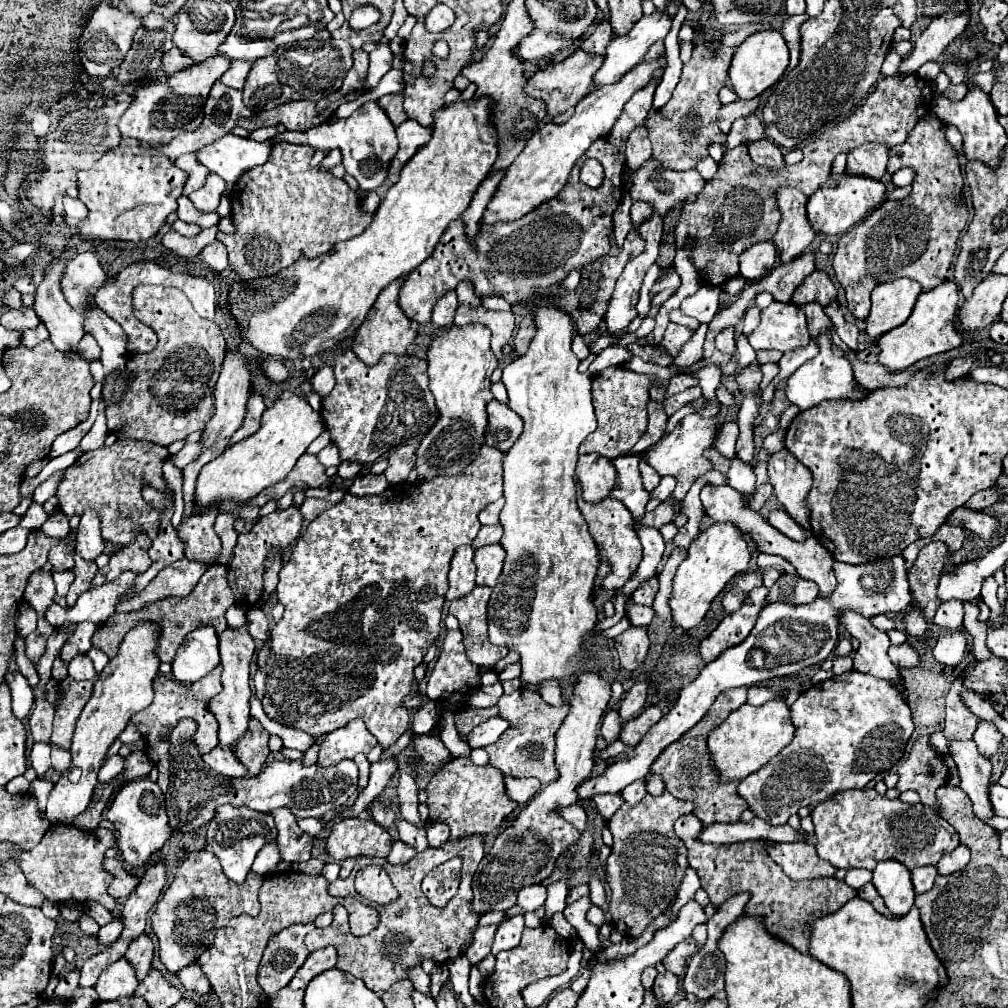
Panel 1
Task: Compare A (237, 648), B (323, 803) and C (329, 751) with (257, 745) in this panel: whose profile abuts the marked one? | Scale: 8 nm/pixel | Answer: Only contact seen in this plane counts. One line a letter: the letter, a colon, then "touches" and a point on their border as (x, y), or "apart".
A: touches (244, 733)
B: touches (256, 774)
C: apart

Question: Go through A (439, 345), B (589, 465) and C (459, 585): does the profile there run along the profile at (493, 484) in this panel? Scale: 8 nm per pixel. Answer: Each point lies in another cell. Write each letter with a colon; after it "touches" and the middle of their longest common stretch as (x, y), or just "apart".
A: touches (461, 471)
B: apart
C: touches (449, 567)

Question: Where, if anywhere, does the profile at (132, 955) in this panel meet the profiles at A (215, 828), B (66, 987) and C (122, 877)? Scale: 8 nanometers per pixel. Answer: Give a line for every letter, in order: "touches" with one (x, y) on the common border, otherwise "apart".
A: apart
B: apart
C: apart

